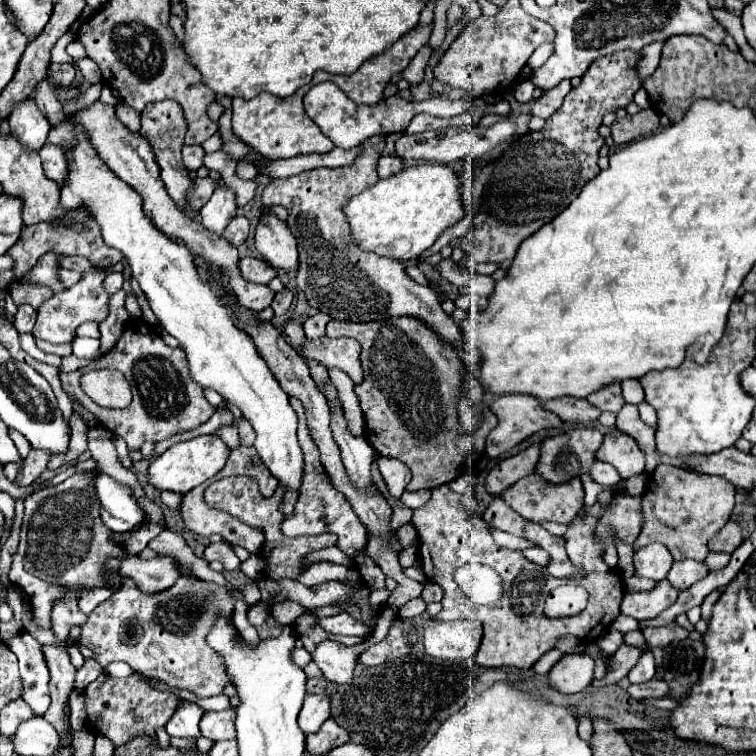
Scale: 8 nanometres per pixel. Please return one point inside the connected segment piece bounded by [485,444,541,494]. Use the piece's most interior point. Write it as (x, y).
(509, 470)

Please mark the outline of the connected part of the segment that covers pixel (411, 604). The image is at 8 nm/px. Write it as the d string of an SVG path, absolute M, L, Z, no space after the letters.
M419 596L410 600L399 609L399 617L413 618L423 613L425 609L426 603L421 598L421 596Z

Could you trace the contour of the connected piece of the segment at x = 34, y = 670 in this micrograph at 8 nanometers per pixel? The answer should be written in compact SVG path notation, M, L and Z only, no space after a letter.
M21 632L17 638L7 642L9 648L19 658L19 670L23 680L23 698L33 710L47 710L51 696L49 696L49 670L41 656L41 644Z

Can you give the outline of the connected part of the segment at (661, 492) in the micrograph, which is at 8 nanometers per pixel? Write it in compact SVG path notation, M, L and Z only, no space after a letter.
M659 464L643 494L643 528L635 548L651 542L661 542L675 560L705 560L709 554L707 542L731 518L735 506L735 486L721 476L697 474L687 468Z

